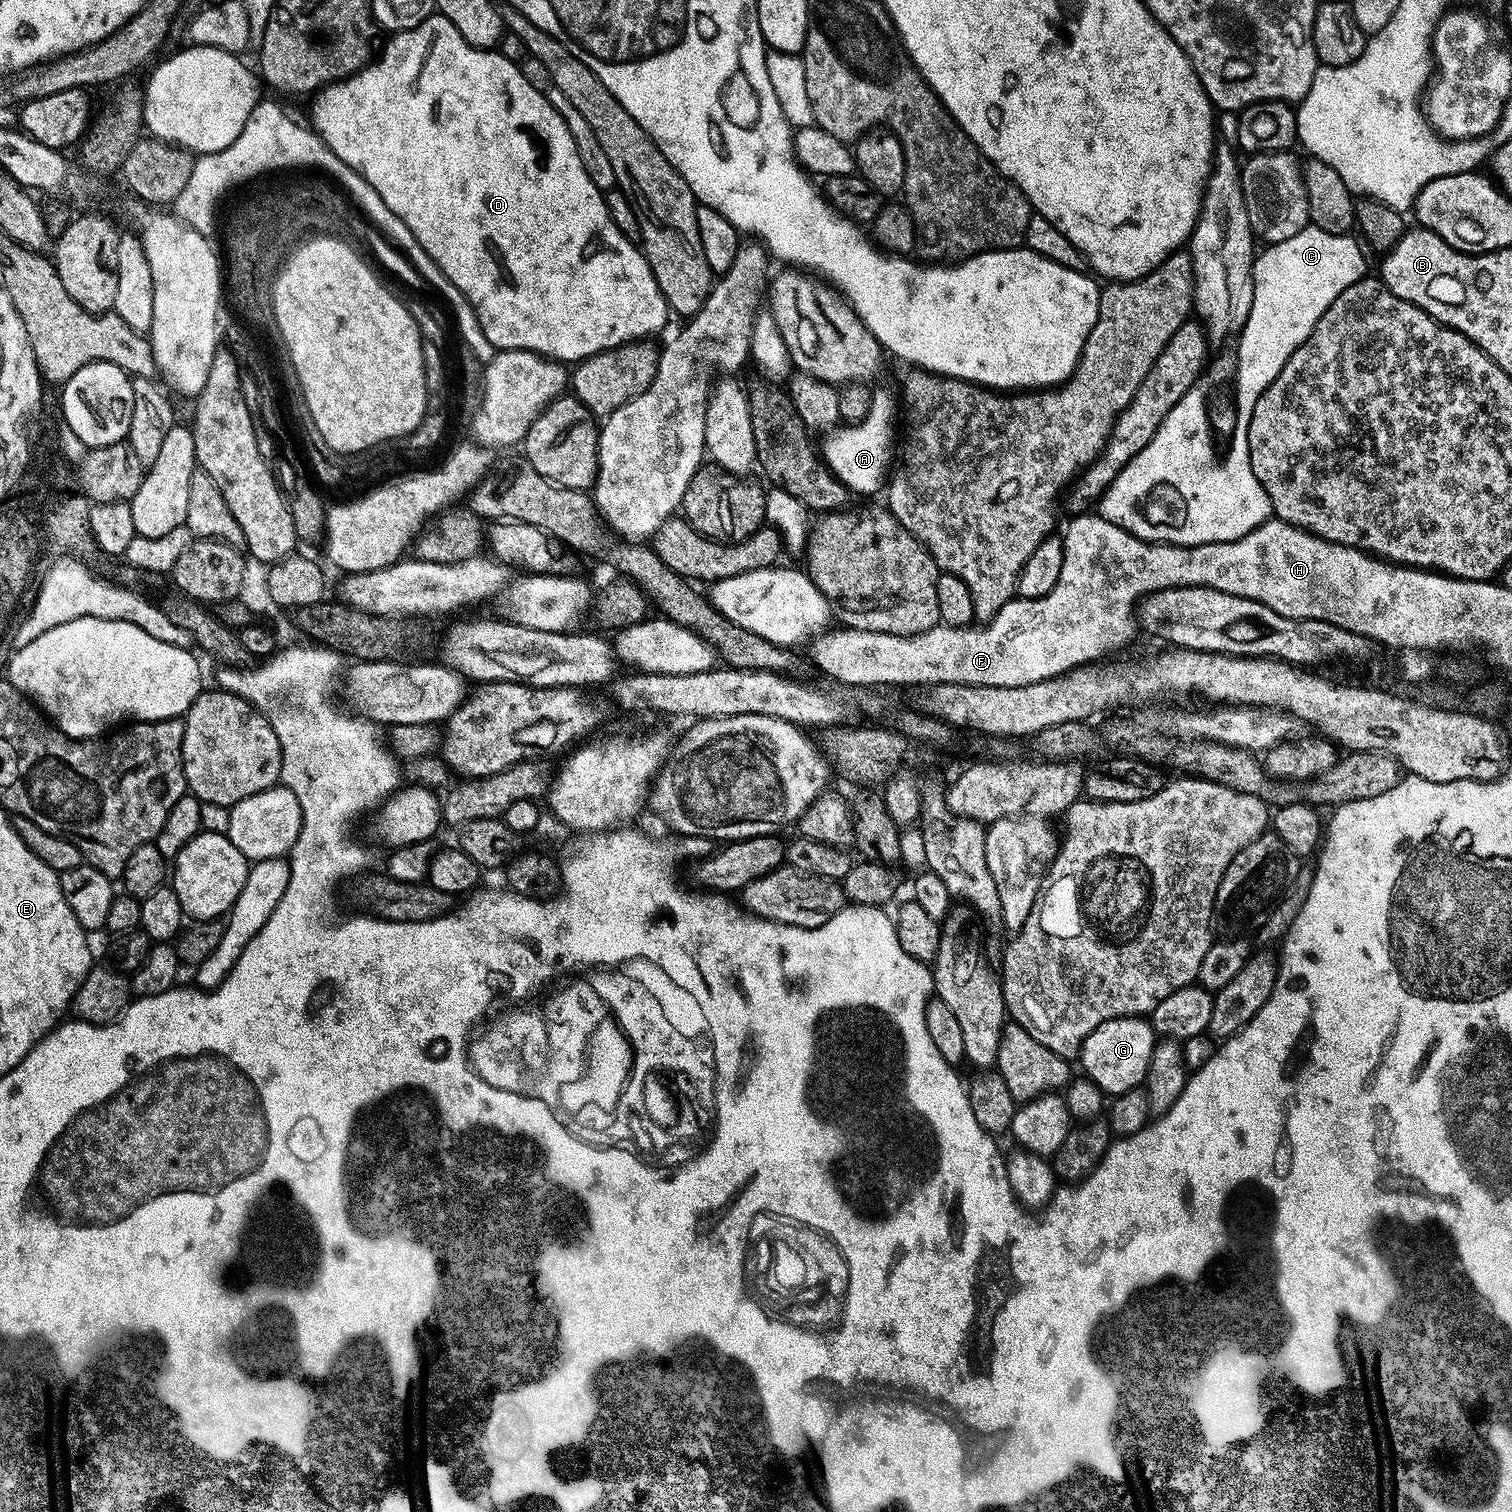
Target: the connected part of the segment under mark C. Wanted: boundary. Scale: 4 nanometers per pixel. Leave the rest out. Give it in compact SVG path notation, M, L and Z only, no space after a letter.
M1312 224L1293 236L1285 237L1280 244L1257 257L1252 272L1255 290L1250 315L1254 317L1254 320L1251 320L1252 326L1258 326L1260 320L1260 328L1264 328L1272 336L1272 344L1274 344L1270 346L1270 354L1274 354L1272 366L1278 366L1276 352L1282 356L1280 366L1284 365L1284 358L1288 358L1288 352L1294 355L1309 340L1318 322L1341 294L1367 277L1369 272L1367 272L1368 264L1364 256L1365 249L1358 240L1356 242L1353 238L1355 237L1351 235L1327 234L1320 227Z

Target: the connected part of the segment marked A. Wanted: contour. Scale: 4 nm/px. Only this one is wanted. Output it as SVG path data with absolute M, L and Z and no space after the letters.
M882 388L882 396L880 396L880 402L878 404L871 404L871 409L865 420L861 423L848 424L833 429L829 436L824 450L822 448L822 458L829 469L831 469L833 475L849 488L853 495L860 496L874 496L878 493L880 495L887 489L891 475L893 473L892 460L896 458L898 450L898 442L896 446L896 426L900 424L900 404L899 401L894 398L893 391Z

